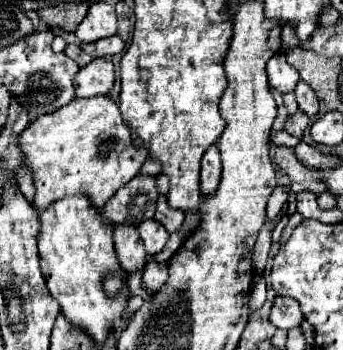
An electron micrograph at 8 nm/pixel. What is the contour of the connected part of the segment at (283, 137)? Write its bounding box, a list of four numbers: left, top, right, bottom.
[271,132,301,148]

